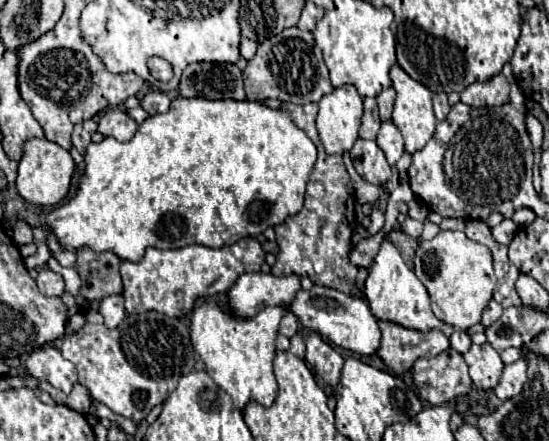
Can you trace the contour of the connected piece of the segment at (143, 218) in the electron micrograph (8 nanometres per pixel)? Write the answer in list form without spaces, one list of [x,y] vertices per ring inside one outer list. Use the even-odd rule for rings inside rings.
[[[175,97],[171,101],[171,109],[163,115],[151,115],[147,117],[139,127],[137,133],[131,141],[121,143],[113,137],[105,137],[101,143],[91,143],[85,153],[85,171],[79,181],[77,195],[53,209],[47,215],[47,227],[57,235],[59,243],[65,245],[71,251],[77,251],[79,247],[87,245],[93,251],[113,251],[121,259],[129,261],[139,261],[145,255],[147,247],[157,247],[157,249],[175,249],[175,247],[187,247],[187,245],[205,245],[205,247],[223,247],[223,245],[233,245],[243,237],[257,237],[261,235],[267,227],[275,227],[283,223],[283,219],[295,215],[303,207],[303,195],[305,195],[305,185],[309,181],[311,169],[315,165],[317,151],[313,141],[293,123],[293,119],[287,115],[283,109],[271,109],[265,103],[257,101],[233,101],[233,99],[185,99],[185,97]]]

